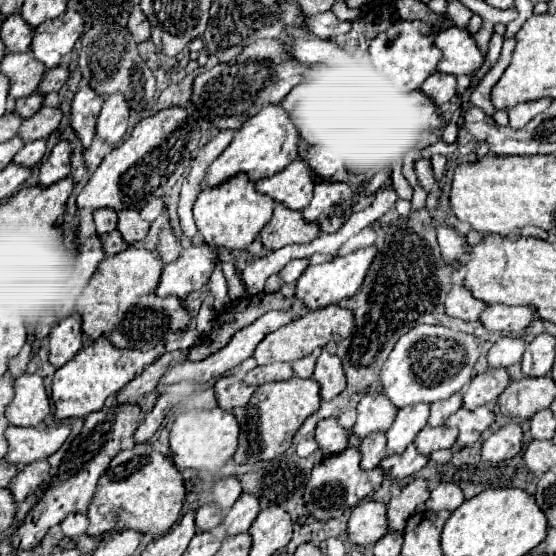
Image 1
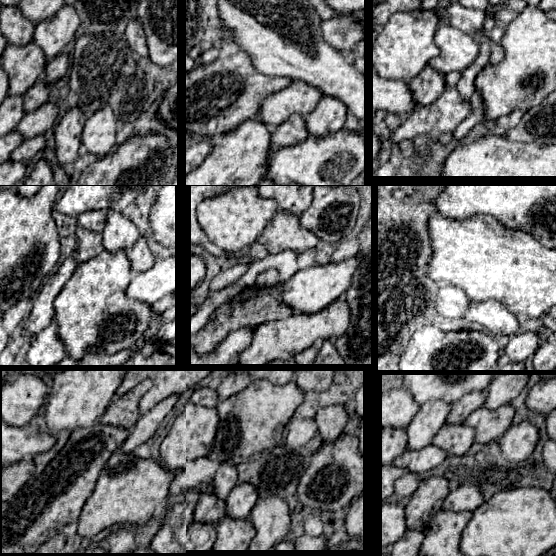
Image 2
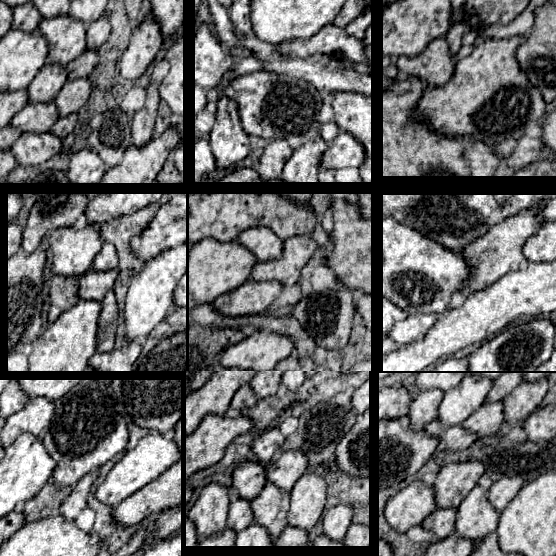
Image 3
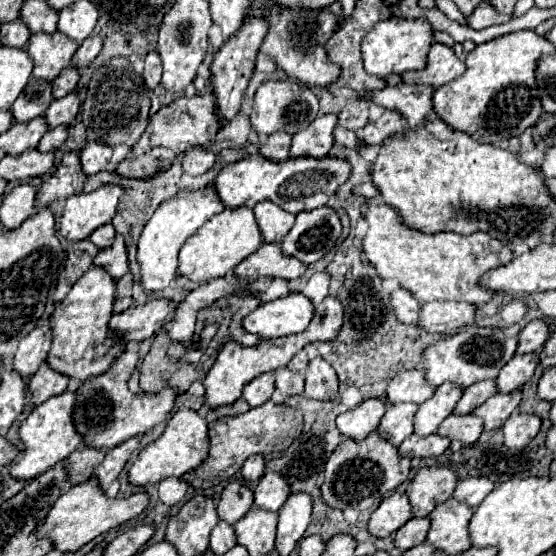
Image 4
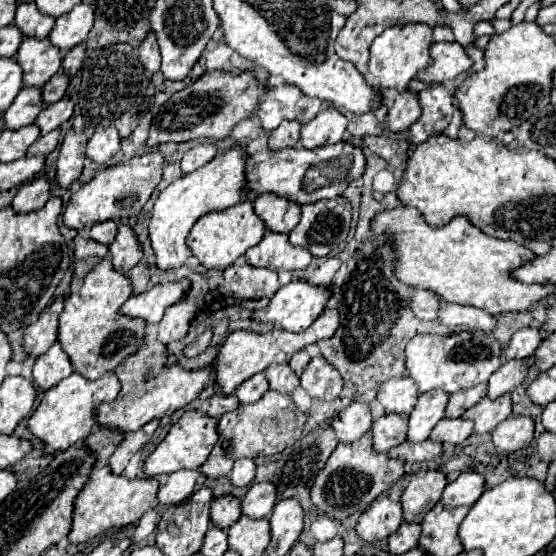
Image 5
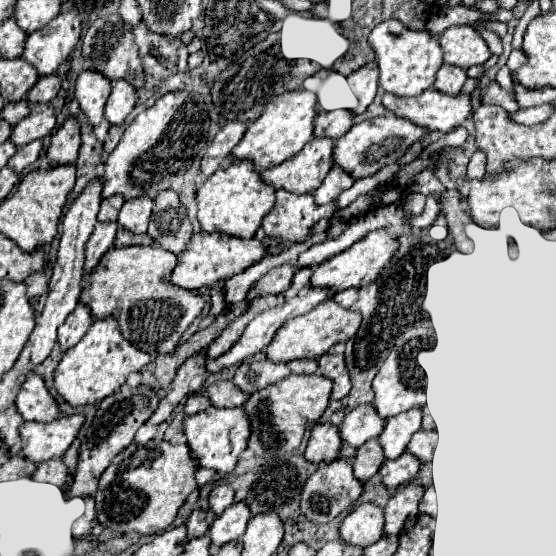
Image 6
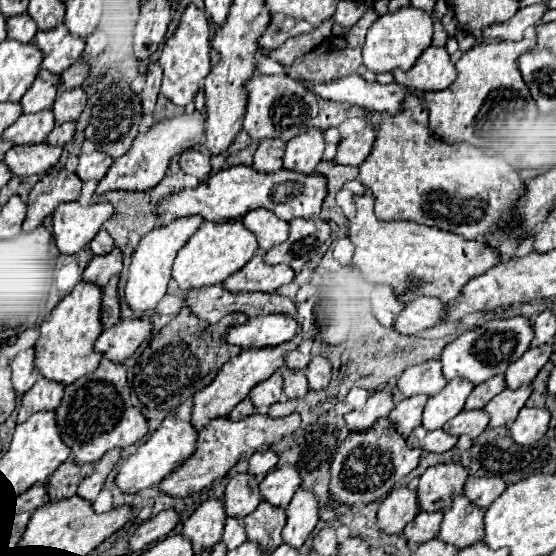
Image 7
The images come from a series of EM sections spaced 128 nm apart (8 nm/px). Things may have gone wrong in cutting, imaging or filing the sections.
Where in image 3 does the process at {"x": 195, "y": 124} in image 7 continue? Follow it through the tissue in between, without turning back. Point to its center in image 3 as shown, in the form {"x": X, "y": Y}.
{"x": 141, "y": 166}

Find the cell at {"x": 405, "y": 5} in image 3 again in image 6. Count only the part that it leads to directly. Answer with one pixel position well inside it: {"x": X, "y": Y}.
{"x": 408, "y": 59}

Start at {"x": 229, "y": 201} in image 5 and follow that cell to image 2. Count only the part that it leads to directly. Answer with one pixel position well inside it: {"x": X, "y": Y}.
{"x": 239, "y": 164}

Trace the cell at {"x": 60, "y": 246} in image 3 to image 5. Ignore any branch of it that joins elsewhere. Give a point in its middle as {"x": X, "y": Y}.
{"x": 121, "y": 191}

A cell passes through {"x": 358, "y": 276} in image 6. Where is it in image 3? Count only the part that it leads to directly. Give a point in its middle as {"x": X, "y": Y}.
{"x": 259, "y": 354}

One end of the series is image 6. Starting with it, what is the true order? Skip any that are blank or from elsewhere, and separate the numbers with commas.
6, 1, 2, 5, 4, 7, 3

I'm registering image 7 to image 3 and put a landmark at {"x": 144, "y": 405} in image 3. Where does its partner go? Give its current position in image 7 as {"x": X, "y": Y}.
{"x": 149, "y": 396}

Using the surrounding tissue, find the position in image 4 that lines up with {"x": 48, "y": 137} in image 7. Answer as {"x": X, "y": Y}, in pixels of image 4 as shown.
{"x": 48, "y": 137}

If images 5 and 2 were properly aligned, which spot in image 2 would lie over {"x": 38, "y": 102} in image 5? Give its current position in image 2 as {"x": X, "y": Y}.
{"x": 30, "y": 101}

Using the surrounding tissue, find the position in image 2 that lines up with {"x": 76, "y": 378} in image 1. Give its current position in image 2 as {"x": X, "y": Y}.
{"x": 77, "y": 375}

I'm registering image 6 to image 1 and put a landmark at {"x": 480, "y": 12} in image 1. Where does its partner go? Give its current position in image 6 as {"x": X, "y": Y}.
{"x": 480, "y": 12}

